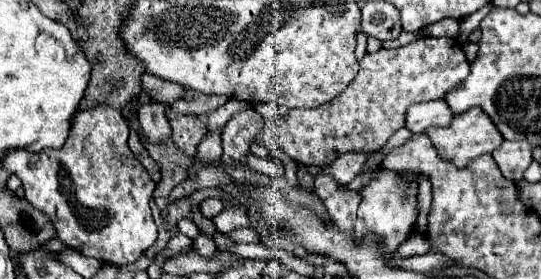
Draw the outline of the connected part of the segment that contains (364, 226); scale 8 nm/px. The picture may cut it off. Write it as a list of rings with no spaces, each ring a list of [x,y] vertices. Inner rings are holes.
[[[379,167],[375,177],[367,185],[359,189],[361,203],[359,203],[359,213],[357,213],[357,223],[355,223],[355,235],[365,235],[367,231],[379,231],[379,235],[387,235],[387,251],[397,251],[397,247],[407,241],[415,227],[417,227],[417,217],[419,217],[419,205],[417,205],[417,195],[419,195],[419,183],[405,181],[407,171],[393,171]],[[393,195],[405,195],[405,209],[395,199]]]

